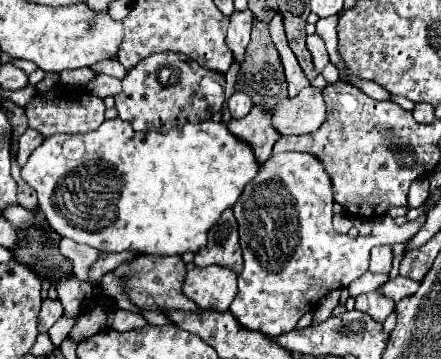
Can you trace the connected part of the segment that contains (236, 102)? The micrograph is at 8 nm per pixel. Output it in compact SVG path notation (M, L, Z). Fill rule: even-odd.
M235 92L231 98L229 98L229 112L231 112L231 118L243 118L247 116L247 112L251 112L253 108L253 102L247 94L243 92Z

